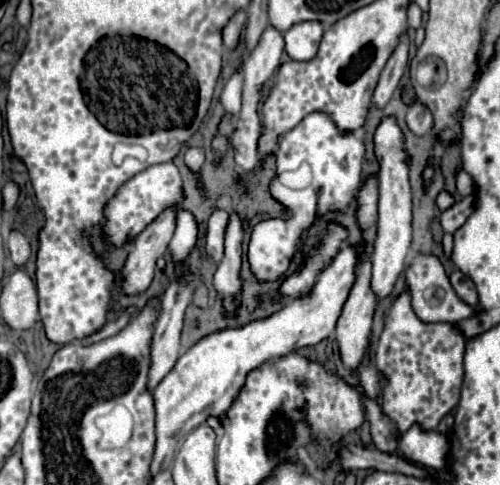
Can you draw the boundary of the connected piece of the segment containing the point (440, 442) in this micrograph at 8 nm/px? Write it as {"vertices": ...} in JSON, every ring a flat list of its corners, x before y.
{"vertices":[[413,425,399,439,399,451,411,463,419,463,427,469,443,469,449,455,449,441,437,431,423,431]]}

